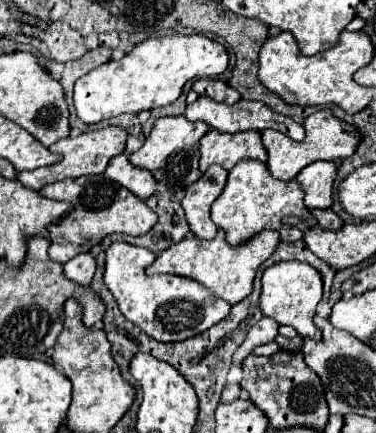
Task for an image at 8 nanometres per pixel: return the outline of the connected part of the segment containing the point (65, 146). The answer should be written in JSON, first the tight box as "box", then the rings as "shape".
{"box":[18,126,128,190],"shape":[[[108,126],[108,128],[102,128],[102,130],[94,130],[94,132],[86,132],[86,134],[80,134],[76,138],[64,138],[64,140],[58,140],[56,144],[50,146],[52,152],[58,152],[62,154],[64,158],[52,166],[44,166],[44,168],[36,168],[36,170],[26,170],[26,172],[20,172],[18,174],[18,180],[32,188],[32,190],[42,190],[46,184],[52,184],[52,182],[58,182],[58,180],[66,180],[66,178],[78,178],[78,176],[90,176],[90,174],[104,174],[110,158],[122,154],[126,150],[126,138],[128,138],[128,132],[124,128],[118,128],[118,126]]]}

